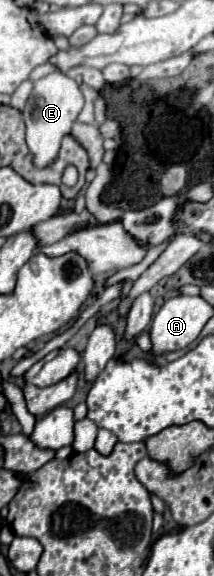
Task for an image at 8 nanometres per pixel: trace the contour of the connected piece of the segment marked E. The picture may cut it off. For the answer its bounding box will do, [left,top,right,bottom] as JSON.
[24,70,84,166]

